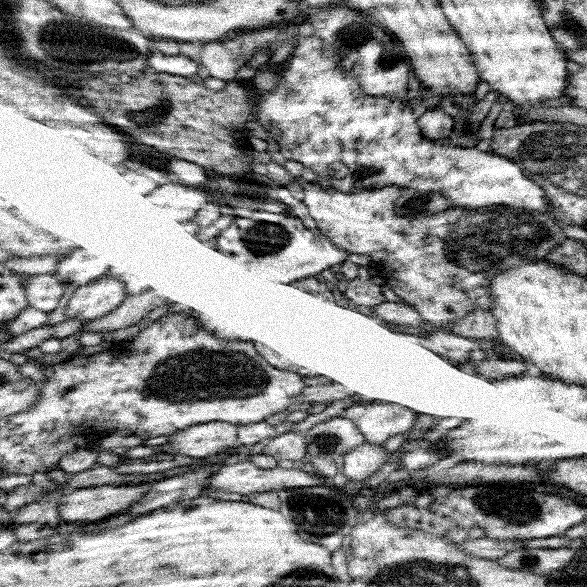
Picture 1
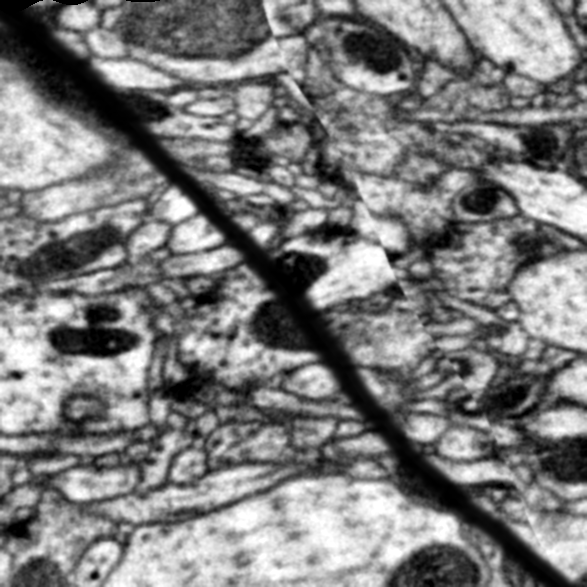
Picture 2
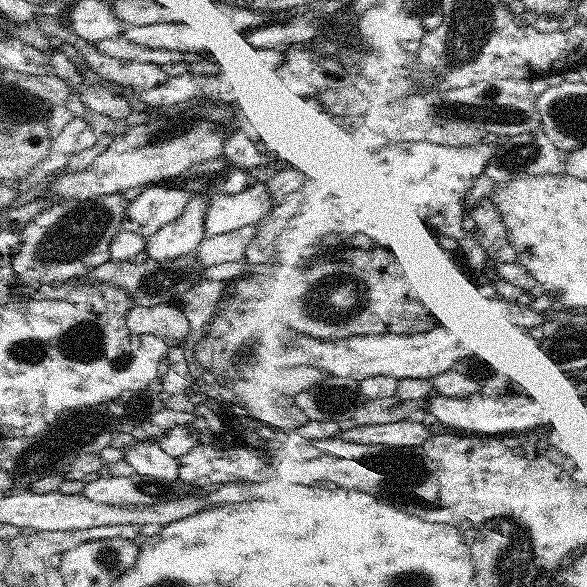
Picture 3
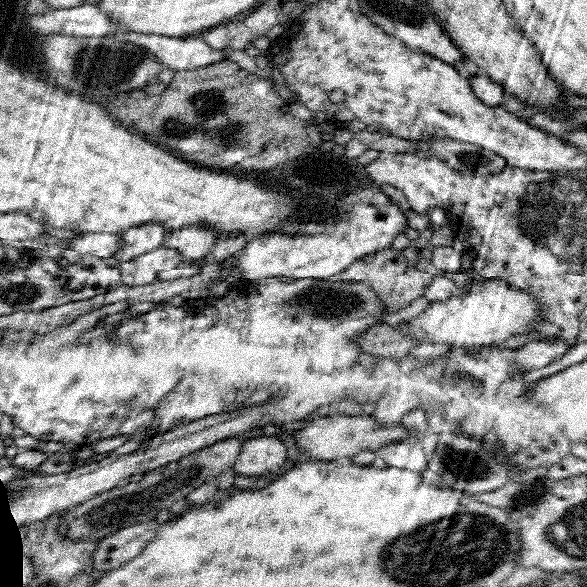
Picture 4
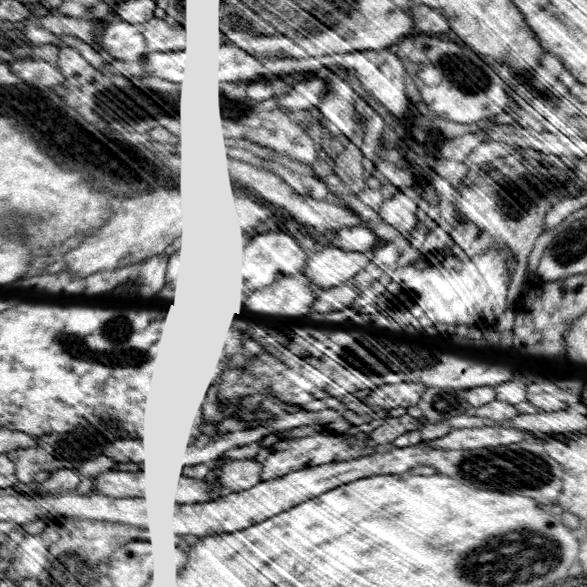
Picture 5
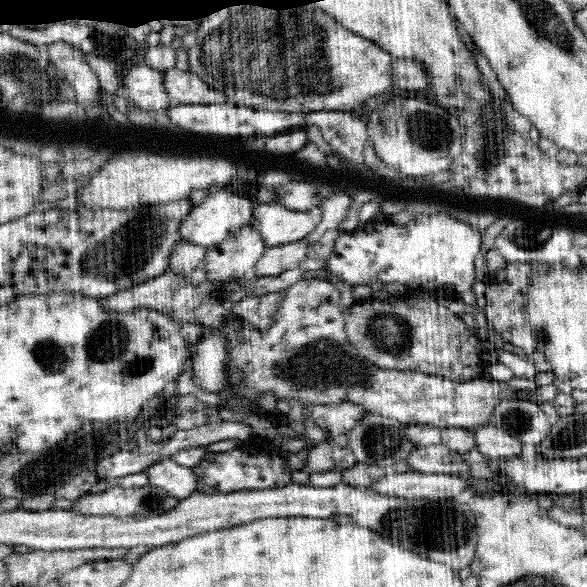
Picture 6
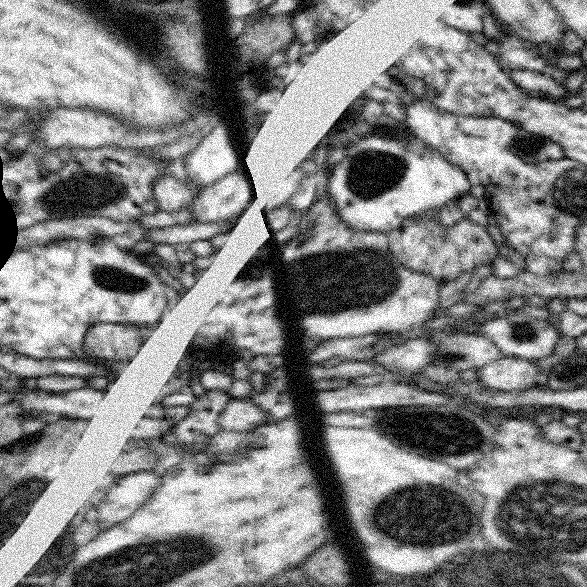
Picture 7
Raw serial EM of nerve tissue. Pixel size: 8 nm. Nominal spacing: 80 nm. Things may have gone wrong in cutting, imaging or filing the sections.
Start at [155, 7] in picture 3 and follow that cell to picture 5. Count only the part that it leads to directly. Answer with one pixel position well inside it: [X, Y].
[158, 35]

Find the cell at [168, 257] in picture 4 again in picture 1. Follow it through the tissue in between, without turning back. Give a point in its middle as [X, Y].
[89, 302]

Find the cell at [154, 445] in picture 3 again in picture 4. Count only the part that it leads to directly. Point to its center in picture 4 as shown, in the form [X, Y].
[260, 457]

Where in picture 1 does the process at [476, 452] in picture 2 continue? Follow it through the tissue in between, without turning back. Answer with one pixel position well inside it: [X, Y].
[358, 465]

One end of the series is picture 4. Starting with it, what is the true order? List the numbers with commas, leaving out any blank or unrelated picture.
4, 1, 7, 2, 5, 6, 3

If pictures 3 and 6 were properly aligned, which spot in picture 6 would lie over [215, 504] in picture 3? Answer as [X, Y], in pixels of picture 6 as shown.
[221, 518]

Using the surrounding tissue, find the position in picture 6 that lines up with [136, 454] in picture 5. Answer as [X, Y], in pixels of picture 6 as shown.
[109, 471]

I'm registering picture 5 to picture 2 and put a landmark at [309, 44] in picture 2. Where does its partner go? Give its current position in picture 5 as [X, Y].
[398, 56]

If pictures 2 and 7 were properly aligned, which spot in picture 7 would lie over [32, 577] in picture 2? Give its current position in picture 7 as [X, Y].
[25, 491]

